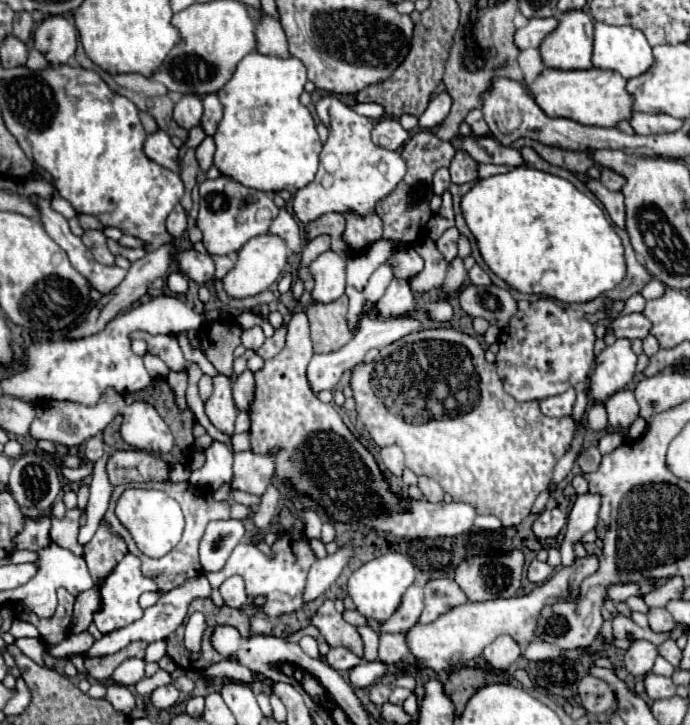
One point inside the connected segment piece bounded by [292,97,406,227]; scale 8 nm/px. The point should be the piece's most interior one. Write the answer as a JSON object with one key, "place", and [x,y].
{"place":[354,173]}

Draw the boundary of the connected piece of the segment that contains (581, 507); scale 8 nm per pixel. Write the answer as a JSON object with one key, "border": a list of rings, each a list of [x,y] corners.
{"border":[[[584,493],[578,495],[570,515],[568,515],[568,525],[566,525],[566,535],[560,545],[562,553],[562,565],[568,567],[576,561],[574,545],[582,541],[582,537],[592,531],[598,523],[598,511],[600,511],[600,495],[596,493]]]}

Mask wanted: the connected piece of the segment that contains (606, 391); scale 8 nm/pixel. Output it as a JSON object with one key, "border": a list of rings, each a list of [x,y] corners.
{"border":[[[616,339],[616,343],[612,347],[606,347],[596,357],[596,369],[590,375],[590,401],[606,401],[616,391],[622,391],[634,379],[636,361],[638,361],[638,357],[632,351],[630,339]]]}

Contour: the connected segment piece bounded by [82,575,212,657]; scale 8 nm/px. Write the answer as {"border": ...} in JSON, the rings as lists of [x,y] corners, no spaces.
{"border":[[[204,575],[192,577],[192,581],[186,581],[184,585],[176,587],[176,589],[172,589],[172,591],[162,593],[160,599],[158,599],[158,603],[152,605],[152,607],[148,607],[148,609],[144,611],[142,619],[134,621],[132,625],[128,625],[128,627],[124,627],[124,629],[116,629],[116,631],[112,631],[112,633],[102,635],[86,653],[82,653],[82,657],[104,657],[104,655],[112,655],[112,653],[124,649],[128,643],[138,641],[138,639],[140,639],[140,641],[146,641],[146,643],[154,643],[154,641],[166,639],[172,631],[176,631],[176,629],[182,625],[190,601],[196,599],[196,597],[210,597],[210,593],[212,593],[212,587],[210,587],[210,583],[208,583],[208,579],[206,579]]]}

